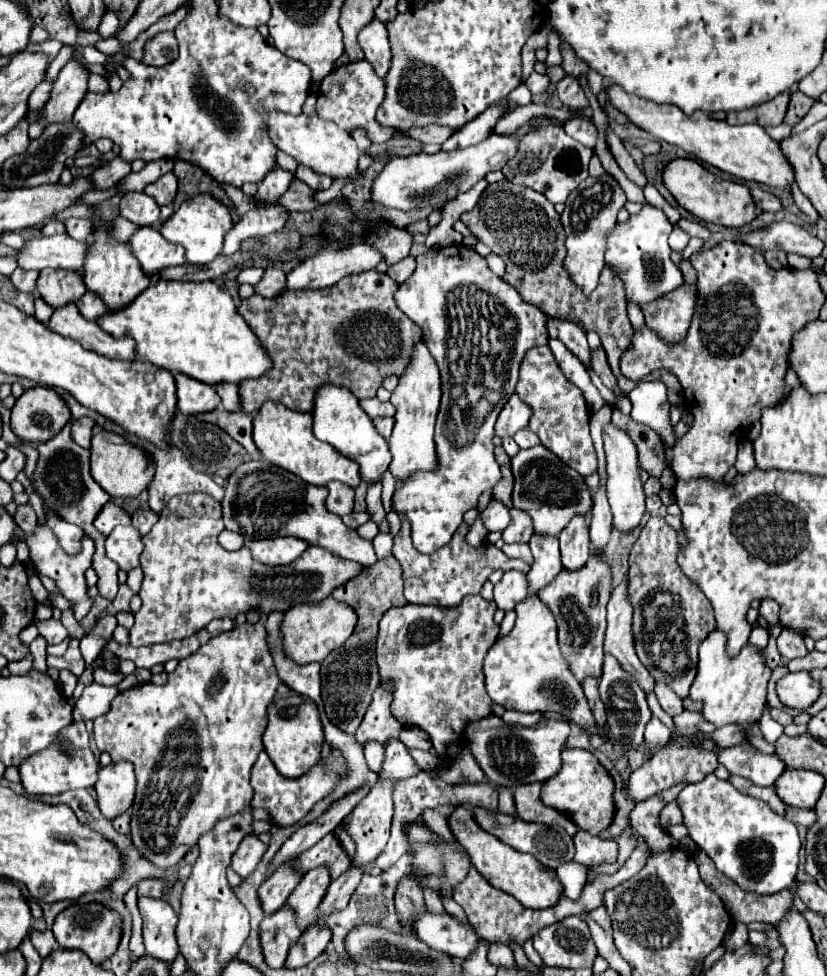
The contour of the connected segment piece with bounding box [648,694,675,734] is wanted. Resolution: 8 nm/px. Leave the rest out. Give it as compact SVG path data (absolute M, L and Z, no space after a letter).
M648 694L648 706L650 706L650 710L652 710L652 714L659 718L663 724L665 724L672 734L675 732L675 726L673 723L673 719L671 716L666 714L662 708L660 708L660 704L658 704L658 700L656 700L656 696L654 694Z

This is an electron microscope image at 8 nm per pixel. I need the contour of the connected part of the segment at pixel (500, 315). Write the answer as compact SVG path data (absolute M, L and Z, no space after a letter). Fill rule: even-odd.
M438 248L416 256L416 262L414 274L398 288L394 300L422 328L422 340L440 368L444 394L434 434L438 466L430 472L410 474L394 492L392 510L410 520L414 548L430 554L450 542L462 524L462 516L476 508L480 494L502 480L500 466L494 460L494 424L502 406L516 392L518 370L526 350L548 344L548 316L530 306L508 282L492 274L488 262L472 248ZM484 308L490 316L490 328L500 330L500 352L494 346L490 350L460 348L456 338L460 330L450 326L448 310L470 310L470 316L478 316Z

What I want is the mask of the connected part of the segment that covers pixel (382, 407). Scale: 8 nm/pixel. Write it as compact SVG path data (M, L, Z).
M368 398L360 402L362 410L370 416L370 418L378 418L378 416L394 416L396 410L390 402L380 402L378 398Z

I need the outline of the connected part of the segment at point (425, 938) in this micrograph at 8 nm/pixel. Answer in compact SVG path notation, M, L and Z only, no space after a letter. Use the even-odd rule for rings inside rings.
M424 912L416 922L416 936L432 950L442 950L456 958L466 958L478 944L478 934L470 926L458 924L446 912Z

